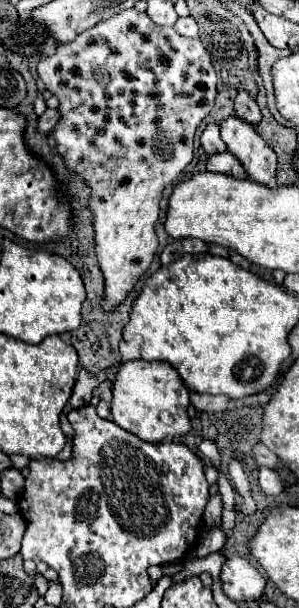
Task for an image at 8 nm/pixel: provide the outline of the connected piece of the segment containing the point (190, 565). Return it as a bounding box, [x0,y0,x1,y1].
[171,551,225,583]

